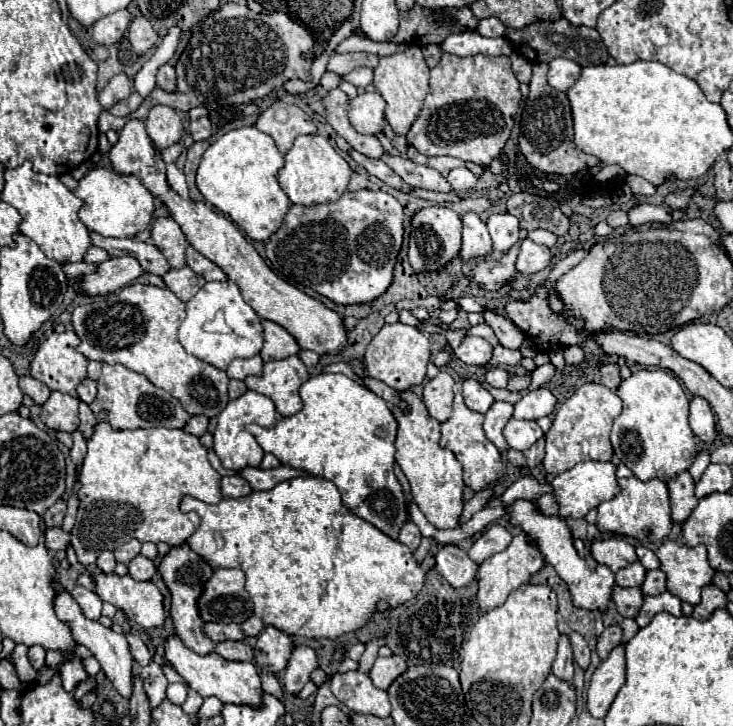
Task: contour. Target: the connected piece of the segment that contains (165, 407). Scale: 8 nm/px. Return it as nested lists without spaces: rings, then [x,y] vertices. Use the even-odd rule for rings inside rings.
[[[121,363],[103,365],[97,389],[99,389],[97,397],[89,407],[95,413],[97,421],[107,419],[113,425],[113,429],[139,429],[139,427],[183,429],[185,421],[189,419],[189,413],[185,413],[185,409],[181,409],[181,403],[173,401],[173,397],[167,391],[155,387],[145,375],[139,375]]]

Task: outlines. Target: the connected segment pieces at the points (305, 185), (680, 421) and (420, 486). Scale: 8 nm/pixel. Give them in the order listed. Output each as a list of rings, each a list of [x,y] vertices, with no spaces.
[[[299,135],[285,155],[285,167],[279,171],[279,185],[295,205],[317,205],[337,201],[345,191],[351,177],[349,163],[331,147],[321,135]]]
[[[665,369],[635,371],[619,385],[617,395],[623,401],[623,411],[613,423],[611,443],[621,463],[641,481],[669,481],[687,471],[699,453],[699,443],[695,447],[695,437],[687,423],[689,399],[679,379]]]
[[[403,391],[401,399],[409,403],[409,411],[393,409],[393,415],[397,417],[399,431],[397,431],[397,441],[395,441],[395,459],[401,465],[409,485],[411,485],[411,495],[413,501],[419,505],[423,515],[429,519],[429,523],[437,529],[455,529],[459,527],[459,517],[463,513],[463,489],[465,483],[461,479],[461,463],[455,459],[453,453],[447,449],[439,447],[439,421],[433,419],[423,401],[411,393]]]

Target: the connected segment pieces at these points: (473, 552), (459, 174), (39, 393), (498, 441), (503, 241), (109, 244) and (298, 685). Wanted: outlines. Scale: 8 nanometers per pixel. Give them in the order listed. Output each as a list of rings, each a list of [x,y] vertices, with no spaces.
[[[491,525],[491,527],[489,527],[487,531],[483,531],[481,537],[471,545],[469,557],[479,565],[479,563],[483,563],[485,559],[489,559],[491,555],[503,551],[503,549],[509,545],[511,539],[513,539],[513,535],[511,535],[505,527],[501,527],[501,525]]]
[[[459,167],[459,169],[453,169],[449,175],[447,175],[447,181],[449,185],[453,187],[453,191],[457,193],[467,193],[475,187],[477,183],[477,177],[467,169],[467,167]]]
[[[31,375],[21,377],[21,379],[19,379],[19,387],[21,387],[21,391],[23,391],[25,395],[29,395],[37,405],[43,405],[43,403],[49,399],[49,395],[51,395],[49,387],[43,385],[41,381],[33,379]]]
[[[501,401],[493,403],[493,407],[485,413],[485,423],[483,423],[485,435],[499,451],[509,449],[509,445],[503,437],[503,427],[507,425],[507,421],[511,417],[513,417],[513,405],[511,403],[501,403]]]
[[[509,213],[491,215],[487,219],[487,229],[493,239],[495,251],[505,253],[519,241],[519,221],[517,221],[517,217],[513,217]]]
[[[91,233],[91,241],[93,241],[93,245],[105,249],[111,257],[133,255],[147,273],[161,277],[171,269],[169,263],[165,261],[163,253],[151,243],[143,243],[139,239],[109,239],[99,233]]]
[[[309,645],[293,647],[289,665],[283,675],[285,691],[291,695],[297,695],[303,689],[303,685],[309,681],[311,671],[315,671],[317,667],[319,667],[319,663],[317,663],[317,653],[313,647],[309,647]]]

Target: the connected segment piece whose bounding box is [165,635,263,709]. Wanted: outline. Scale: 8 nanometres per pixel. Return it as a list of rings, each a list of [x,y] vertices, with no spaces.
[[[169,637],[165,641],[165,655],[167,661],[175,667],[175,671],[185,679],[185,683],[197,691],[201,697],[217,697],[223,703],[235,703],[235,705],[249,705],[253,709],[261,709],[263,705],[263,689],[261,679],[253,663],[239,663],[239,661],[227,661],[219,653],[209,653],[205,657],[193,653],[187,649],[179,637]]]

